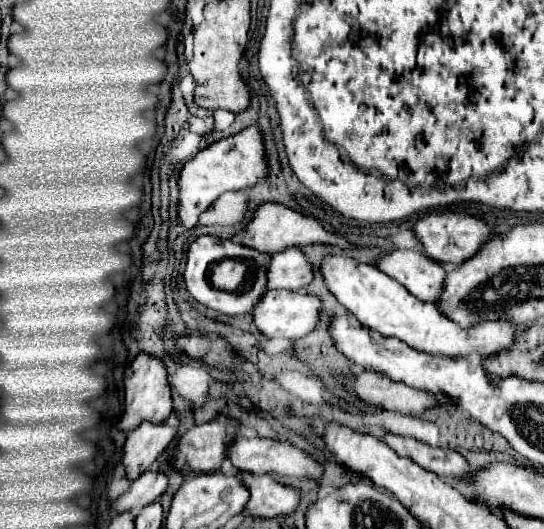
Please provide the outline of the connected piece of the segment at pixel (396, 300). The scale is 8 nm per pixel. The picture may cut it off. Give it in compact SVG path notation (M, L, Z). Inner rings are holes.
M326 255L322 259L320 265L320 273L324 277L324 283L328 287L328 291L338 299L338 303L342 303L364 327L382 333L384 337L396 337L400 341L404 341L406 345L410 345L412 349L424 351L424 353L438 353L438 355L446 355L446 357L466 357L468 353L476 353L480 357L490 357L492 353L498 353L500 349L508 349L508 345L512 345L512 341L516 339L516 325L512 325L510 321L484 321L484 325L474 325L472 329L460 329L456 323L446 321L446 317L440 313L440 309L436 309L434 303L424 303L416 297L412 297L398 281L392 281L388 275L380 273L380 269L376 269L370 263L358 263L352 257L346 255Z

